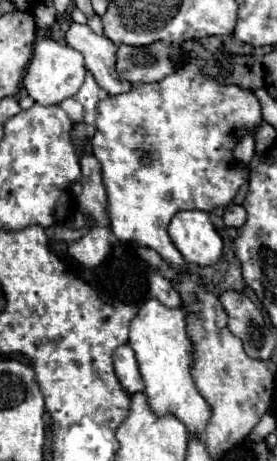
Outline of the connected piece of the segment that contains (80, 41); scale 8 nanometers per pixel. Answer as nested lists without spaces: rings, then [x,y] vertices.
[[[72,22],[66,30],[66,44],[78,48],[84,54],[86,68],[92,72],[94,80],[108,94],[128,92],[132,88],[130,82],[122,80],[114,70],[116,44],[112,44],[106,36],[98,36],[90,30],[88,24]]]

